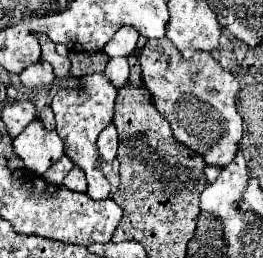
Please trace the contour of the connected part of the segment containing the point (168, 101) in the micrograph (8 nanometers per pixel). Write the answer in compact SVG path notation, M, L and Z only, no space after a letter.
M166 37L150 39L144 47L144 51L140 51L138 59L142 65L144 85L152 93L156 109L170 121L174 137L182 145L188 145L190 149L200 153L208 165L220 167L222 163L232 161L232 155L234 155L236 145L240 143L242 131L244 131L242 129L242 117L236 111L236 93L240 89L236 77L230 71L222 69L220 63L208 51L196 51L190 59L184 59L182 53Z

